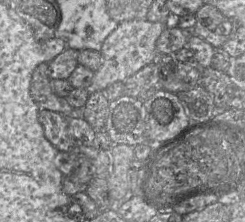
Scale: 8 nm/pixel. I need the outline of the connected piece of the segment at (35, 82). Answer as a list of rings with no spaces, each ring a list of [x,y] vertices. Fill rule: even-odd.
[[[41,63],[33,72],[30,92],[37,106],[42,110],[58,112],[65,117],[75,114],[67,99],[58,96],[52,88],[52,79],[48,75],[48,64]]]

